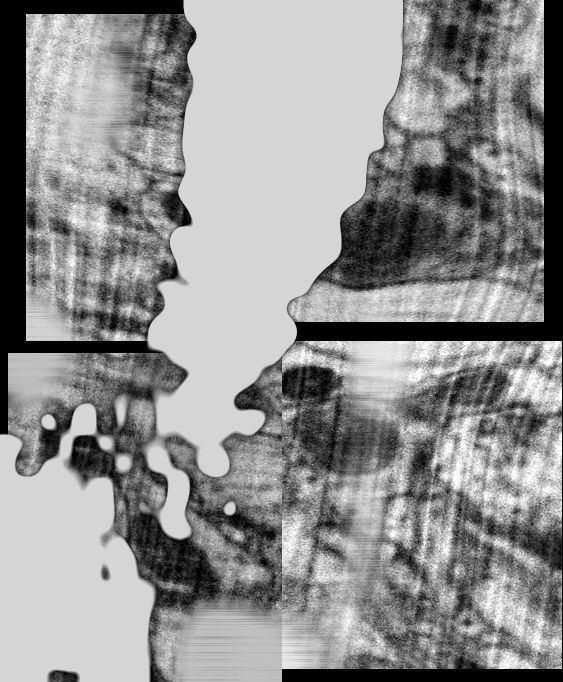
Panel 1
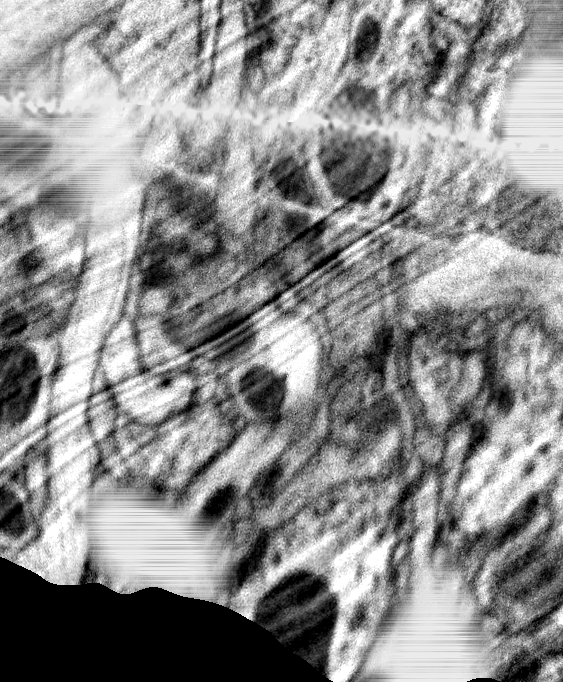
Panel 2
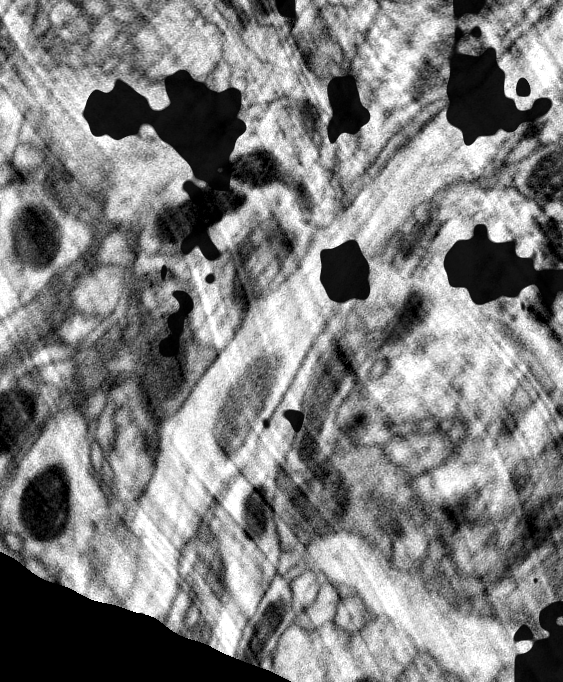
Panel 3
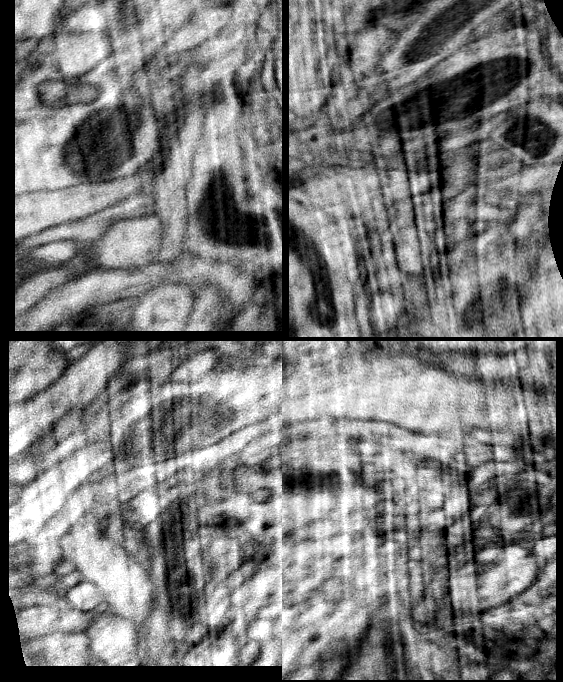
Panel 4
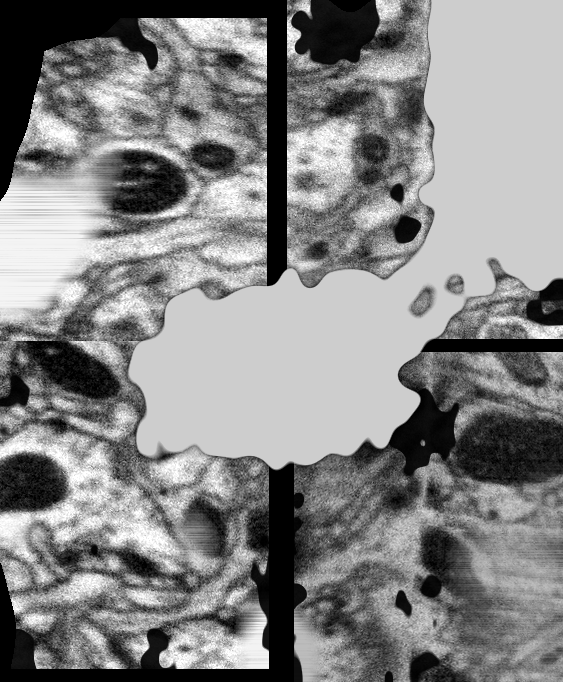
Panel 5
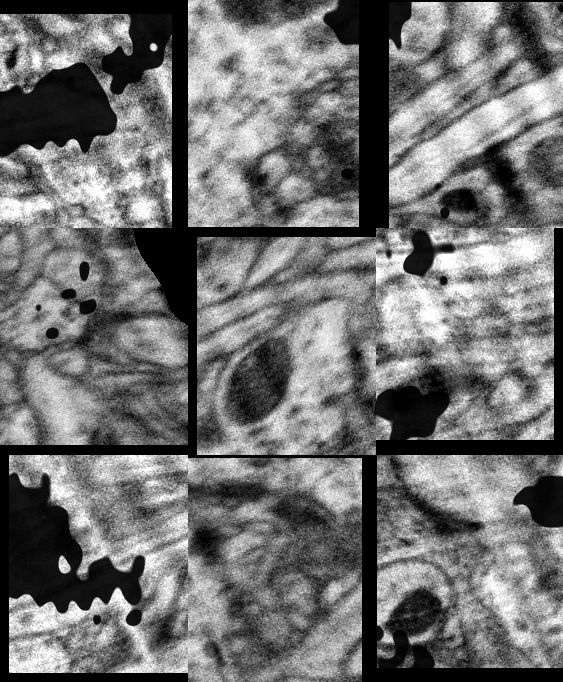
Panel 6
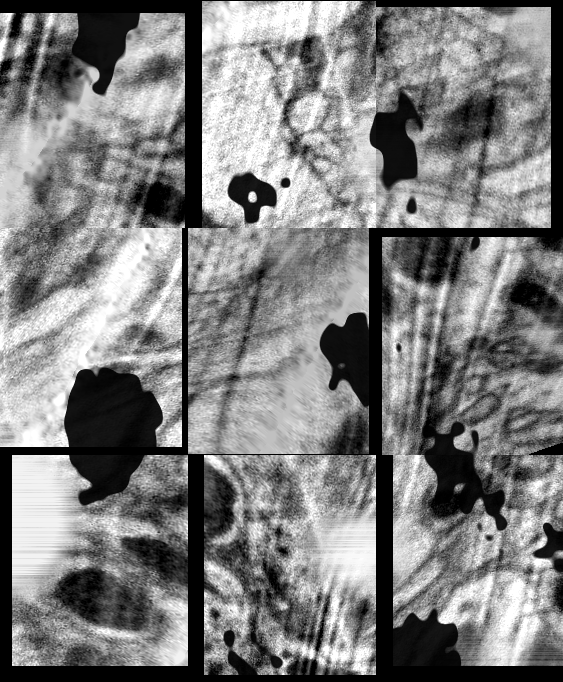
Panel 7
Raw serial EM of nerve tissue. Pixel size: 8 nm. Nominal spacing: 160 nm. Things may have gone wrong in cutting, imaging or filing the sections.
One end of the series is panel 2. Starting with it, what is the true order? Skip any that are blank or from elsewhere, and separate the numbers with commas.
2, 5, 7, 6, 4, 3, 1

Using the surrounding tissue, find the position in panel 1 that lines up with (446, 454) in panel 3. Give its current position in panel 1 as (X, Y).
(431, 519)

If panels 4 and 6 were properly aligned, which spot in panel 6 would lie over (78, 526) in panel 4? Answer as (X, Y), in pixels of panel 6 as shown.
(81, 429)

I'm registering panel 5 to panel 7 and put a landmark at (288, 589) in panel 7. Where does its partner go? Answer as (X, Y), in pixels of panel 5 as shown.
(462, 678)

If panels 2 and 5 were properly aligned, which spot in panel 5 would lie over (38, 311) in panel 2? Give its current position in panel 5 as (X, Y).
(236, 185)

